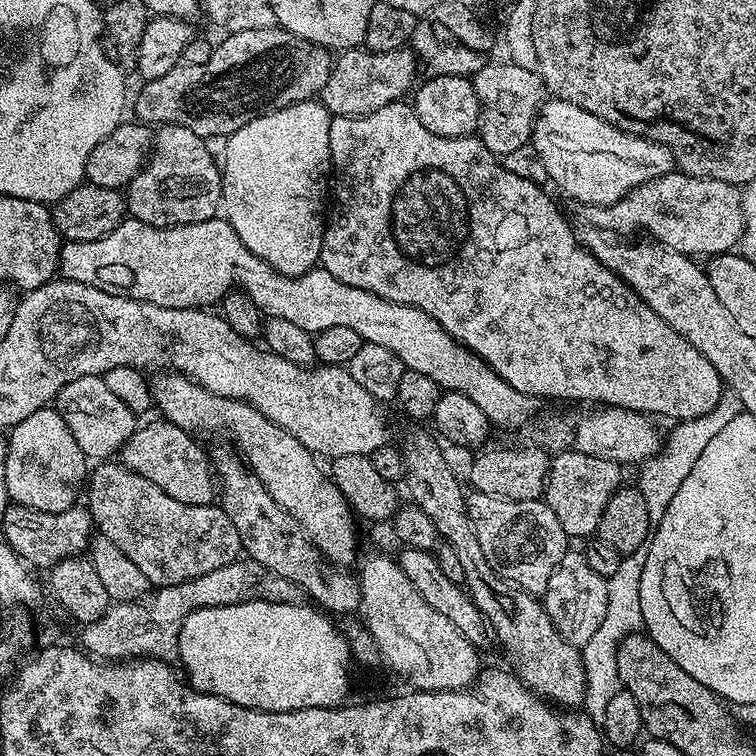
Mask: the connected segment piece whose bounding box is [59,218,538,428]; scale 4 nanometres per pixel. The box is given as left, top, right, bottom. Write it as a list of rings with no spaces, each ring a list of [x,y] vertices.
[[[125,218],[118,227],[114,230],[110,230],[110,234],[106,234],[97,240],[91,240],[90,242],[70,240],[61,243],[59,275],[66,280],[82,282],[83,284],[89,284],[95,288],[100,288],[103,292],[128,296],[131,300],[145,300],[154,306],[166,306],[167,308],[199,308],[204,310],[209,306],[219,305],[228,293],[243,290],[250,298],[254,298],[254,306],[258,306],[258,310],[264,313],[265,317],[273,316],[274,318],[286,318],[286,322],[294,322],[294,326],[302,326],[302,330],[306,330],[313,334],[321,332],[322,330],[330,330],[330,326],[347,326],[348,329],[357,331],[359,336],[363,338],[364,343],[386,346],[386,350],[394,350],[394,354],[398,354],[398,358],[403,362],[405,369],[426,374],[427,377],[432,378],[437,386],[445,392],[466,394],[466,398],[470,398],[470,402],[474,402],[474,406],[478,406],[478,410],[482,410],[482,414],[486,414],[489,425],[496,426],[496,424],[498,424],[502,428],[520,428],[536,412],[536,404],[538,404],[537,397],[527,396],[518,390],[514,390],[514,386],[510,386],[510,382],[506,382],[495,370],[489,368],[488,363],[485,362],[485,360],[475,356],[465,344],[456,343],[456,340],[449,332],[444,330],[438,322],[434,322],[434,318],[430,318],[430,314],[426,314],[422,310],[418,310],[409,304],[390,302],[386,298],[382,298],[370,290],[358,290],[358,286],[346,286],[346,282],[334,278],[334,274],[327,272],[323,266],[311,268],[309,272],[302,274],[301,276],[287,276],[284,272],[280,272],[277,268],[272,267],[271,264],[266,263],[261,256],[251,252],[246,246],[246,242],[242,242],[242,238],[238,238],[238,234],[234,234],[234,226],[230,226],[230,222],[226,218],[213,218],[206,222],[194,222],[193,224],[182,226],[181,228],[159,228],[158,226],[150,226],[141,220]]]

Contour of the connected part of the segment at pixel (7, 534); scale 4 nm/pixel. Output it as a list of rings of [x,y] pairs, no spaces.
[[[13,503],[6,510],[2,528],[2,539],[20,555],[20,559],[33,569],[43,570],[51,569],[60,560],[79,557],[94,535],[92,513],[84,506],[73,506],[64,513],[46,513]]]

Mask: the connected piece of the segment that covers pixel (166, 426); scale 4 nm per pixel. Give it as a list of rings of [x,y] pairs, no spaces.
[[[155,419],[137,427],[136,433],[120,449],[119,463],[154,482],[158,490],[166,490],[166,494],[178,502],[186,502],[190,506],[212,504],[218,496],[218,480],[214,475],[213,461],[210,456],[208,461],[203,446],[196,441],[199,439],[193,433],[174,426],[169,420]]]

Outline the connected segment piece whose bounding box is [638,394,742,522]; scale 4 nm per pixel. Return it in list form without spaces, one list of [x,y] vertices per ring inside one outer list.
[[[721,395],[718,406],[714,406],[714,410],[710,410],[710,414],[706,414],[702,418],[679,421],[673,427],[676,429],[669,436],[667,433],[660,451],[639,465],[640,481],[638,481],[638,487],[642,498],[646,498],[646,510],[650,513],[652,521],[660,521],[666,514],[670,502],[674,502],[674,494],[678,494],[678,490],[682,486],[682,482],[686,482],[690,470],[694,470],[694,462],[698,462],[702,450],[706,450],[710,438],[717,436],[721,432],[722,426],[728,425],[741,410],[740,400],[736,395]]]

